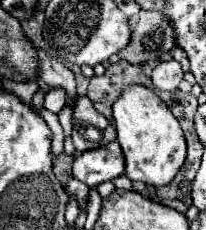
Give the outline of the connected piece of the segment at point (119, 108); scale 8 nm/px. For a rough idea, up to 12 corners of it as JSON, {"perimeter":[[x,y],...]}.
{"perimeter":[[147,87],[113,105],[125,175],[151,187],[185,161],[177,117]]}

